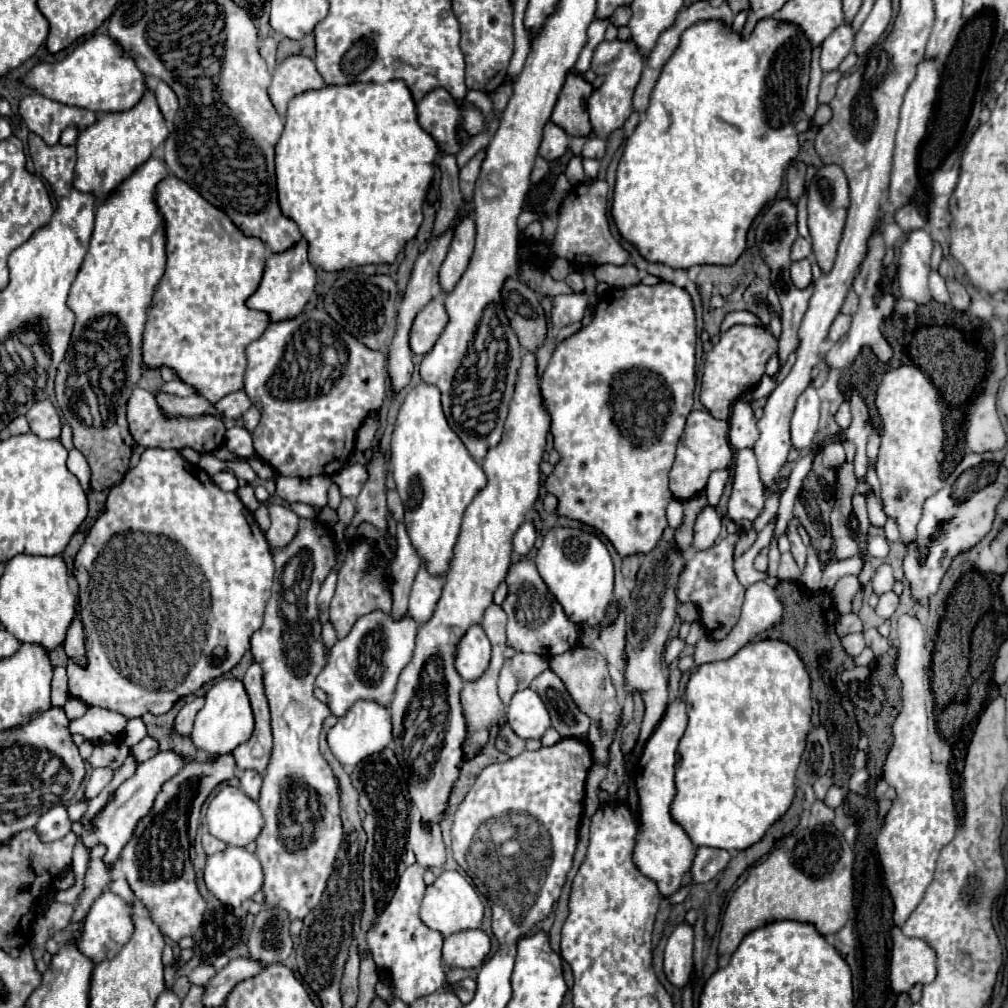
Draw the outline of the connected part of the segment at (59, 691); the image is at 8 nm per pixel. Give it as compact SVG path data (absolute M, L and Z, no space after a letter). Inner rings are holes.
M55 667L55 675L53 675L53 683L51 683L51 703L55 707L63 707L67 701L67 673L65 667Z

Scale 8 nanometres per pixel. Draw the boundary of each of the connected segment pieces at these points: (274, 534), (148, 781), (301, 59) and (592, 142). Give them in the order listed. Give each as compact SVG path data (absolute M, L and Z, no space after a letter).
M281 503L267 505L267 511L269 511L269 519L271 519L271 527L265 533L267 543L271 549L285 547L297 533L299 517L291 509L287 509L287 505L281 505Z
M161 751L161 753L157 753L153 759L147 759L145 763L141 763L141 765L137 767L137 773L135 773L131 779L127 779L125 783L121 783L121 785L115 789L115 799L113 799L111 803L107 803L107 805L103 807L103 811L89 821L89 825L83 827L83 825L77 821L77 823L73 823L73 831L79 833L79 835L83 835L83 843L85 843L89 849L91 849L93 845L97 845L97 843L103 843L103 845L107 847L107 853L105 853L103 859L105 859L109 865L113 865L113 863L119 859L121 849L123 849L123 847L127 845L127 841L131 839L137 821L139 821L141 817L145 817L145 815L149 813L149 809L153 807L155 795L161 791L163 783L169 781L185 763L187 763L187 759L185 759L183 755L179 755L179 753L175 753L175 751Z
M289 55L277 65L273 73L273 81L269 85L269 97L277 113L283 117L287 111L287 103L295 95L311 89L323 89L323 87L325 81L319 75L313 59L305 55Z
M589 137L583 145L583 157L587 159L601 159L605 155L605 141L597 137Z

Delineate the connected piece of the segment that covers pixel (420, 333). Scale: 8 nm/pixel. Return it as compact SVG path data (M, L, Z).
M435 297L431 299L415 317L411 333L409 333L409 345L413 355L425 355L433 349L435 341L439 339L441 331L445 329L449 317L443 307L443 299Z

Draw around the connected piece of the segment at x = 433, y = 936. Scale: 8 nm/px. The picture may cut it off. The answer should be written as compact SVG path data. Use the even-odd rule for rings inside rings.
M415 863L405 869L393 899L385 905L385 911L377 915L373 927L367 931L367 943L377 969L387 975L395 997L405 1003L413 1003L423 995L431 995L445 983L445 967L441 959L443 937L419 919L419 905L423 895L423 867Z

